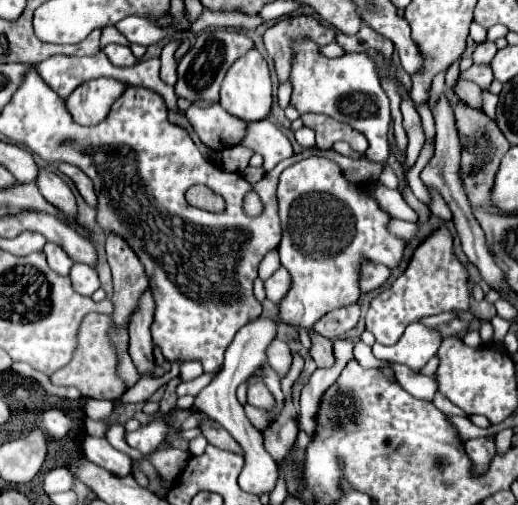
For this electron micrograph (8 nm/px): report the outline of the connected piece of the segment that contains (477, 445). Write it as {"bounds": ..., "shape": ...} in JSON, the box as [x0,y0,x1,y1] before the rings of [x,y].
{"bounds":[465,435,497,473],"shape":[[[487,435],[487,437],[477,437],[477,439],[469,439],[465,441],[465,451],[473,463],[473,471],[475,473],[483,473],[489,465],[489,461],[493,459],[497,447],[495,447],[495,437]]]}

